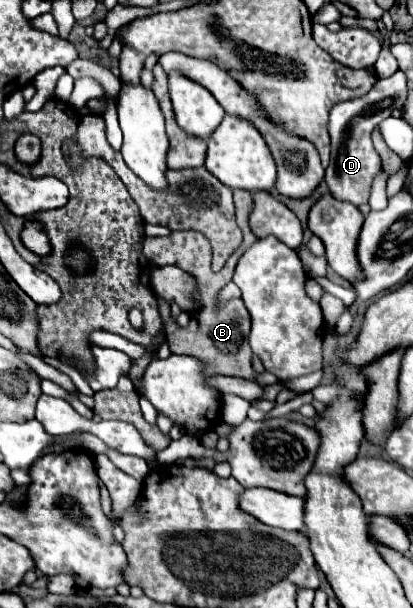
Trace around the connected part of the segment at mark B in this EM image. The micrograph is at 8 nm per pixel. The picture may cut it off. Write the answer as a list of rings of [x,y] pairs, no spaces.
[[[235,190],[233,192],[233,200],[235,200],[235,210],[237,210],[237,222],[239,222],[239,228],[243,230],[243,244],[229,256],[225,266],[213,276],[197,276],[197,268],[193,268],[193,256],[179,258],[177,264],[197,278],[203,302],[201,302],[199,312],[193,316],[195,322],[191,322],[187,328],[177,326],[175,322],[165,322],[165,324],[167,324],[167,342],[169,342],[169,348],[171,348],[173,354],[193,354],[193,356],[209,362],[209,366],[213,366],[213,374],[239,376],[239,378],[251,380],[255,370],[253,370],[253,364],[251,364],[251,356],[253,354],[251,354],[251,348],[247,344],[249,326],[251,326],[247,308],[243,306],[241,300],[231,300],[227,306],[223,306],[223,310],[215,312],[215,294],[217,294],[217,290],[223,288],[231,280],[233,270],[235,270],[241,254],[257,240],[253,236],[253,232],[249,230],[249,214],[253,210],[253,194],[245,192],[245,190]]]

